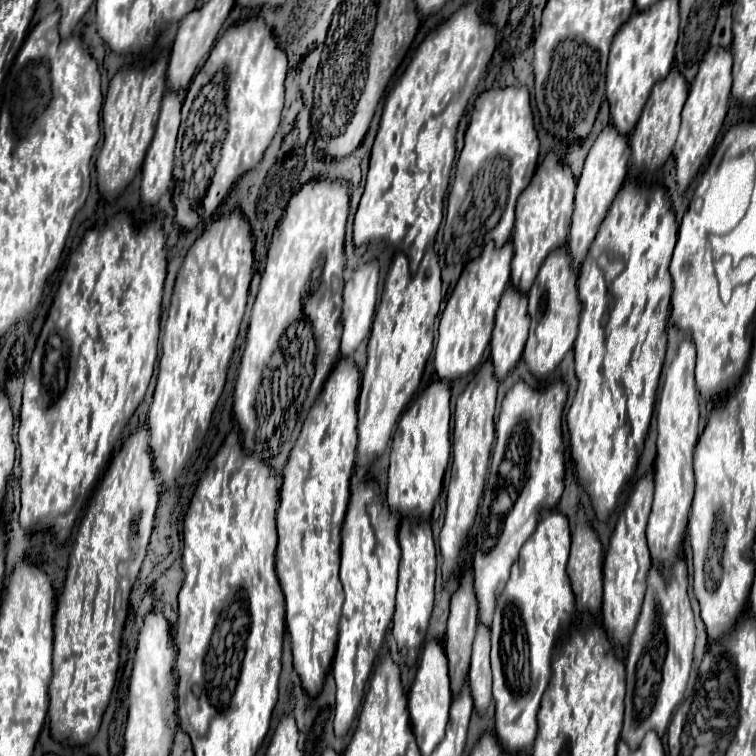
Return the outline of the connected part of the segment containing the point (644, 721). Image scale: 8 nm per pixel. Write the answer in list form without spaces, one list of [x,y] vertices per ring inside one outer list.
[[[678,558],[674,562],[672,576],[668,580],[664,580],[660,566],[650,568],[646,586],[648,588],[642,612],[630,638],[626,656],[626,712],[622,740],[626,740],[632,748],[642,742],[648,730],[654,730],[658,736],[664,734],[672,712],[684,696],[696,640],[694,614],[688,600],[688,572],[684,558]]]

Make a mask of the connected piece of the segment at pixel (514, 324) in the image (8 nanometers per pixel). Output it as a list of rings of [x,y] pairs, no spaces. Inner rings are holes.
[[[508,286],[500,298],[496,326],[490,342],[490,358],[498,380],[504,380],[522,356],[530,326],[526,304],[526,294],[518,292],[514,286]]]

